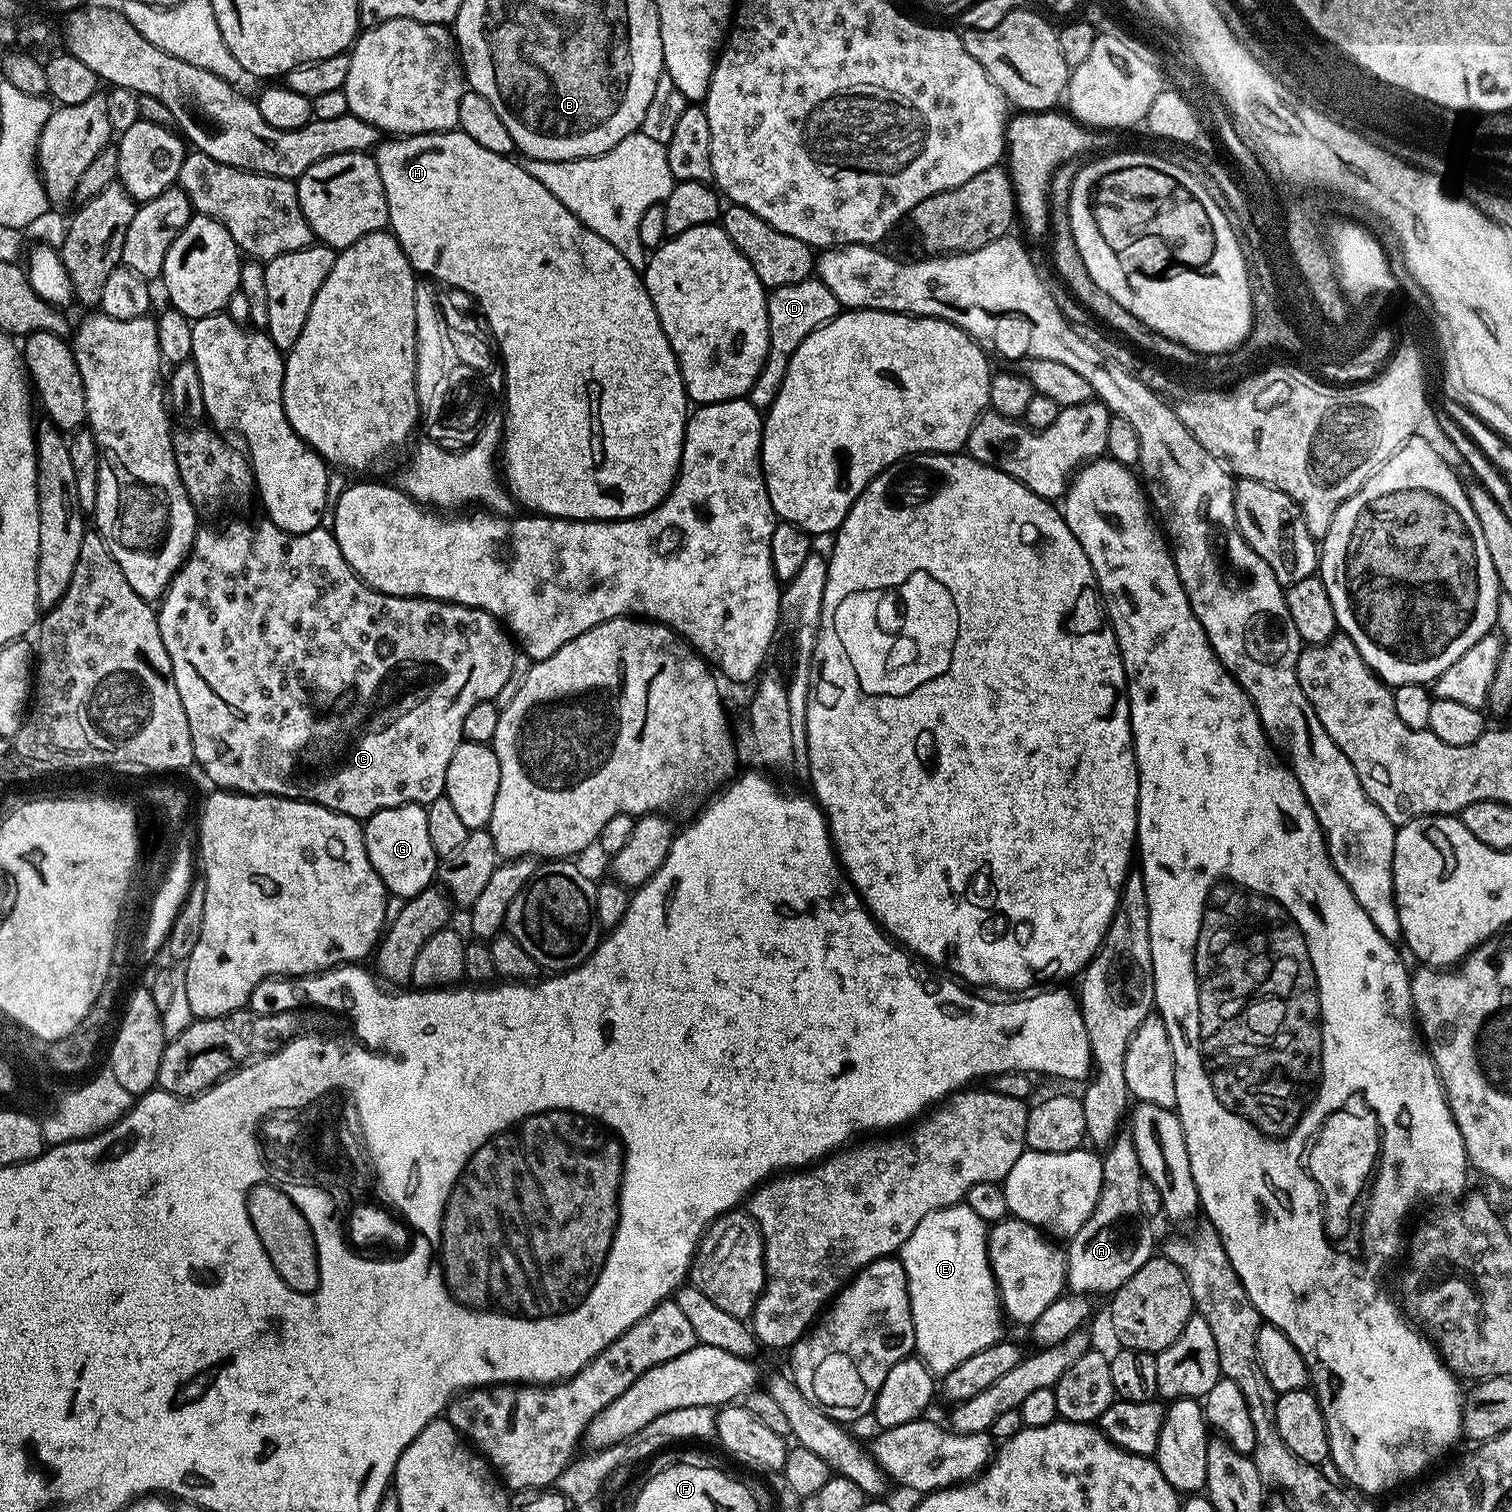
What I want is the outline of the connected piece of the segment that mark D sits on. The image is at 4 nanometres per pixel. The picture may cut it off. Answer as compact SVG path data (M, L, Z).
M819 278L794 282L790 286L778 286L771 289L767 297L768 357L764 359L764 368L746 397L748 403L761 410L767 410L774 402L774 398L778 398L778 390L782 386L794 350L798 350L798 346L806 342L806 338L814 329L829 324L842 311L838 298L830 294L830 286L826 286Z

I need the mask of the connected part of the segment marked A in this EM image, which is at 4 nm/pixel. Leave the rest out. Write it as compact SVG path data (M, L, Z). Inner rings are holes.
M1120 1134L1108 1145L1102 1156L1102 1190L1098 1202L1094 1206L1094 1214L1086 1218L1086 1226L1078 1230L1066 1244L1066 1259L1068 1261L1068 1279L1066 1288L1072 1294L1093 1294L1092 1292L1117 1292L1127 1280L1146 1261L1154 1255L1152 1249L1152 1228L1142 1210L1142 1201L1138 1199L1138 1186L1142 1179L1138 1150L1134 1150L1131 1135Z

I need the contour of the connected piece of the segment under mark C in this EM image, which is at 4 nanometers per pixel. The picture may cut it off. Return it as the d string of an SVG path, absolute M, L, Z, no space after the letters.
M261 518L257 524L247 524L244 520L232 520L221 528L197 527L196 537L192 543L192 549L188 551L188 557L174 574L174 578L168 583L168 588L158 601L156 621L158 630L162 634L162 642L166 646L166 654L170 654L172 663L172 677L174 686L178 686L178 698L182 698L182 710L186 710L186 722L190 722L190 738L192 739L192 755L195 763L213 780L215 787L229 792L238 792L245 796L285 796L291 800L308 800L312 804L321 804L335 812L341 812L347 816L353 816L361 822L368 819L378 810L386 810L403 804L423 804L427 806L434 802L434 798L444 795L446 786L446 770L450 770L450 758L454 758L454 750L464 740L462 721L466 719L466 713L470 706L474 706L483 700L496 700L500 695L502 686L506 686L508 680L513 679L516 672L518 648L513 637L509 635L503 624L495 620L488 612L477 608L467 608L461 604L447 604L441 600L423 600L420 596L387 596L375 590L368 584L364 584L356 576L356 571L349 566L346 558L342 558L342 550L338 546L336 537L327 527L309 527L303 532L285 532L279 523L267 518Z

